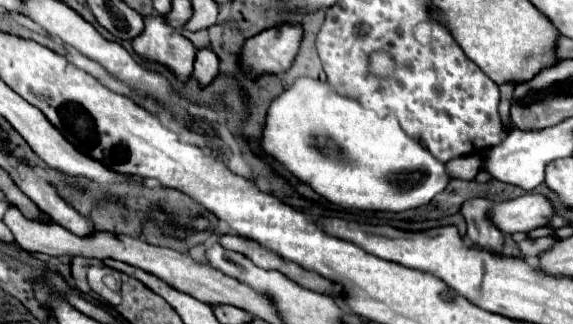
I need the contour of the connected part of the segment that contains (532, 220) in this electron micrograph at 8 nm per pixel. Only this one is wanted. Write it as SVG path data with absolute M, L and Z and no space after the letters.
M524 194L520 198L494 204L488 210L488 220L504 234L528 232L544 226L554 216L552 204L538 194Z

